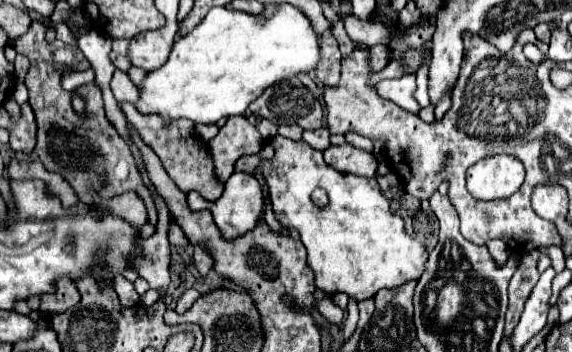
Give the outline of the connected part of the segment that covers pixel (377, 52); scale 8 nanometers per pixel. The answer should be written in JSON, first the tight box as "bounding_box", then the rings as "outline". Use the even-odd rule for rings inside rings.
{"bounding_box":[371,44,391,72],"outline":[[[383,44],[371,46],[371,68],[375,72],[383,70],[389,64],[389,60],[391,60],[391,52],[389,52],[387,46],[383,46]]]}

